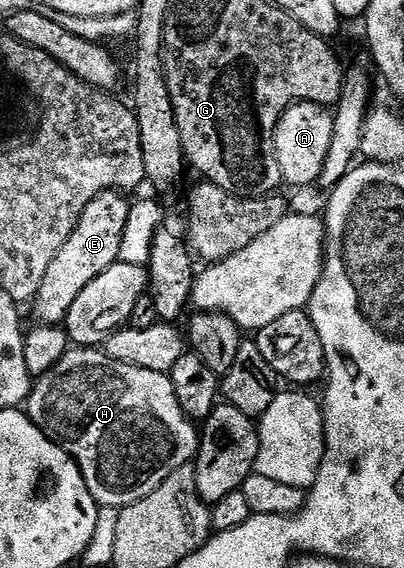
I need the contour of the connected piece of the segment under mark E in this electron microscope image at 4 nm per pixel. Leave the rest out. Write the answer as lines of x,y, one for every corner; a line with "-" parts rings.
111,189
102,191
102,195
94,195
94,199
90,199
90,203
86,203
86,207
78,219
78,227
74,227
74,231
70,231
70,239
66,239
66,243
62,243
62,251
58,251
58,255
54,255
54,259
50,259
50,267
46,267
42,287
38,287
35,297
30,302
32,313
36,316
35,320
39,324
59,325
63,323
70,307
74,307
74,299
78,299
78,295
82,295
82,291
86,287
90,287
90,283
94,283
94,279
98,279
98,275
102,275
102,271
106,271
120,260
122,231
126,231
126,219
130,208
130,201
124,197
127,196
123,192

